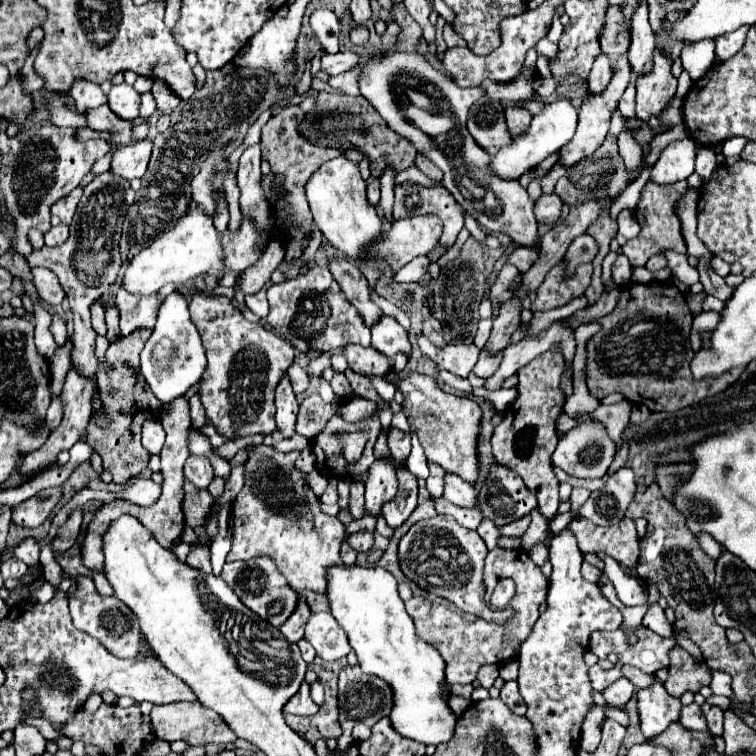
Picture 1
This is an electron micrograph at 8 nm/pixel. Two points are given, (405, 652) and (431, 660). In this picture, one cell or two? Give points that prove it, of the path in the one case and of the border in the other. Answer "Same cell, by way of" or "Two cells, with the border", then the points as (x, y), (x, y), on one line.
Same cell, by way of (418, 660)

